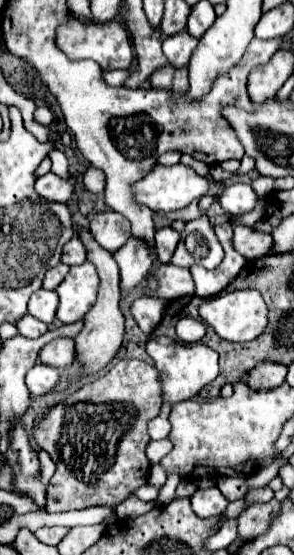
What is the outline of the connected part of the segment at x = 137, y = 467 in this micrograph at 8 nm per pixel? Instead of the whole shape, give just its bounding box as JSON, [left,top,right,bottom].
[34,360,162,512]

